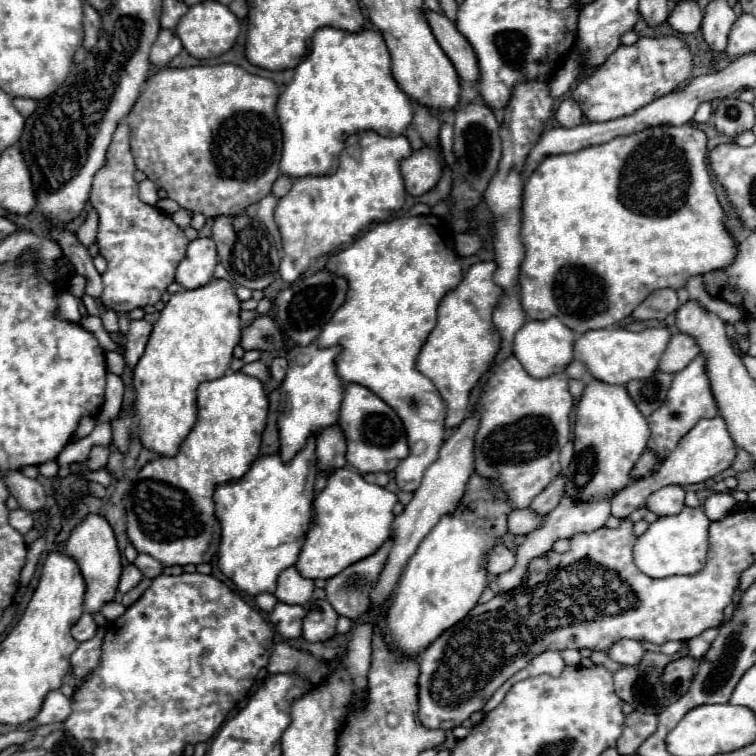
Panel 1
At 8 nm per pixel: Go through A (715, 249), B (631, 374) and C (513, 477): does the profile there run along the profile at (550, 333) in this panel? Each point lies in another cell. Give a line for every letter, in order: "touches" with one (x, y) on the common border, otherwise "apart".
A: touches (559, 319)
B: touches (573, 347)
C: touches (529, 374)

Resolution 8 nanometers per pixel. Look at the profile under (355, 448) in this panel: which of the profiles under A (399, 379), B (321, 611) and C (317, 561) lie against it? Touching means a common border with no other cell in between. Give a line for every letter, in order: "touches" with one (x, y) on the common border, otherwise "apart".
A: touches (393, 411)
B: apart
C: touches (355, 469)

